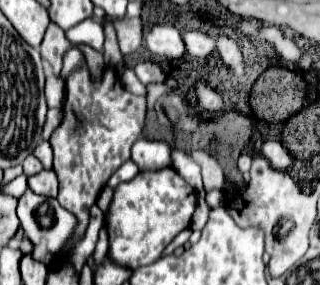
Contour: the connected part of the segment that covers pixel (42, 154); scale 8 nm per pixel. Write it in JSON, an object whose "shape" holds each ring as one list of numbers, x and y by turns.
{"shape":[[41,142,37,148,35,148,35,152,33,152,39,160,41,160,41,164,43,164,43,168,49,168,51,170,51,160,53,160,53,150,51,150,51,144,49,142]]}

